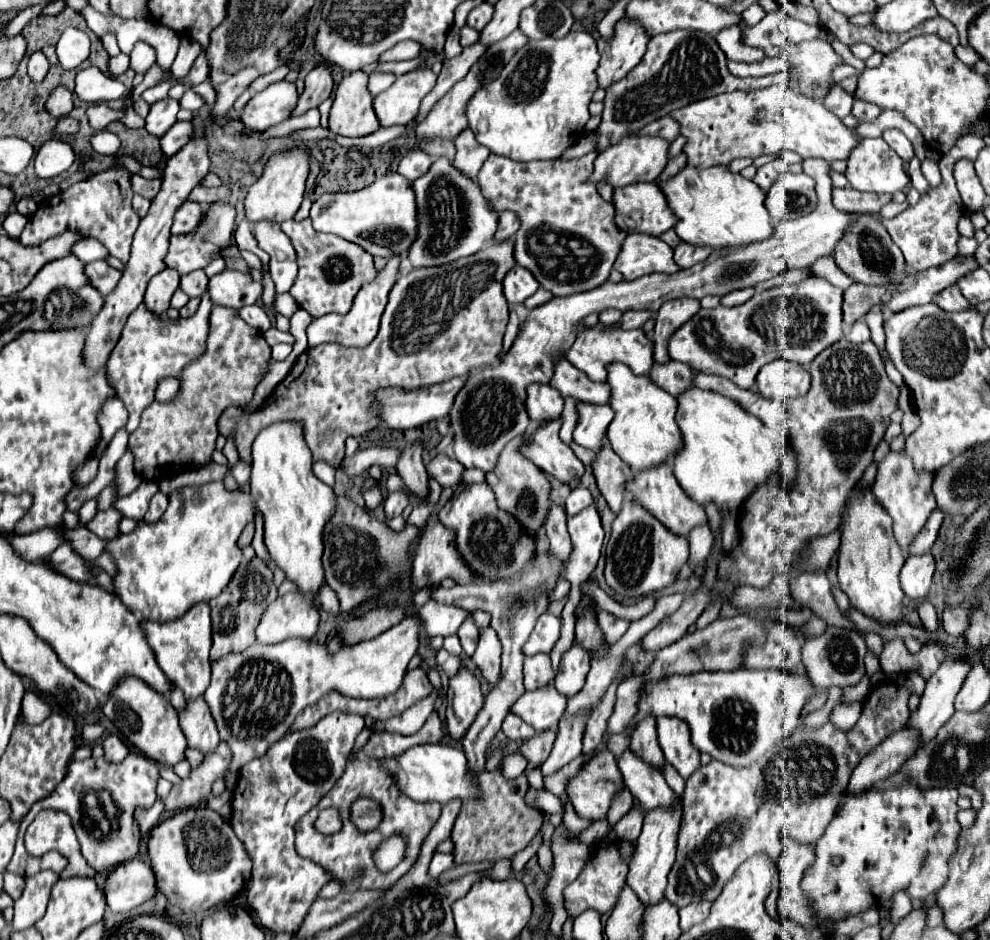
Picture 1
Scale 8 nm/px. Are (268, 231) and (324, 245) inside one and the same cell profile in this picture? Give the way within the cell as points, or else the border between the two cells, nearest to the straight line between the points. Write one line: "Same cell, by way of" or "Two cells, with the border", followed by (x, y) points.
Two cells, with the border (280, 223), (281, 230), (291, 239), (295, 247), (298, 264), (298, 274), (289, 293)

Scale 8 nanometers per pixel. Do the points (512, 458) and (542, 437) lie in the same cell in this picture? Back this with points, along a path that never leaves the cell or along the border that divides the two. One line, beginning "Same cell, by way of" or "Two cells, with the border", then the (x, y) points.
Two cells, with the border (533, 428), (532, 436), (528, 443), (522, 447), (521, 452), (526, 456), (526, 459), (531, 460), (533, 464), (536, 464), (543, 471)

